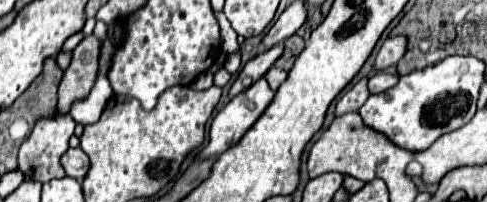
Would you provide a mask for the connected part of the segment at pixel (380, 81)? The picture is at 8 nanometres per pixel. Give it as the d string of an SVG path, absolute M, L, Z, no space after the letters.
M377 71L375 75L371 75L368 80L369 93L383 93L385 89L389 89L391 85L397 83L397 75L395 73L387 73L387 71Z

